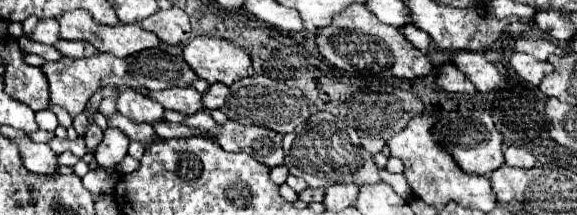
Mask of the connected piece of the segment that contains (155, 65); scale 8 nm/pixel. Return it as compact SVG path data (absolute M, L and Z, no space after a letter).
M160 48L140 52L138 56L128 56L126 60L112 54L100 54L100 56L78 58L78 60L62 58L60 62L46 62L42 66L42 72L50 82L50 102L66 108L72 116L78 116L88 104L90 96L104 86L114 86L114 88L126 86L134 90L138 88L162 90L162 88L174 88L174 86L192 86L192 82L198 80L198 76L184 62L182 56L174 56Z

